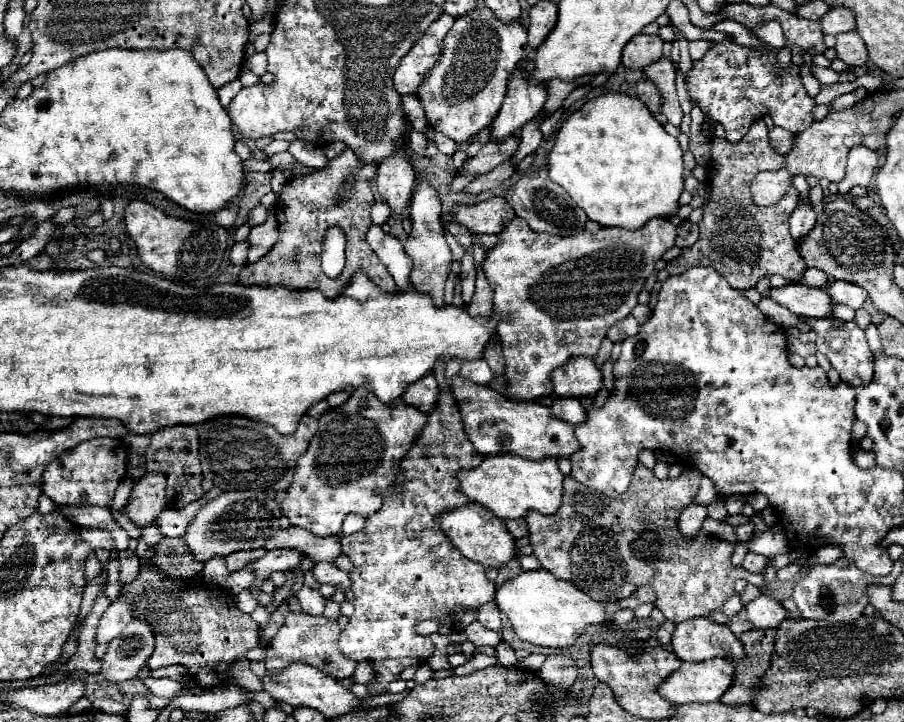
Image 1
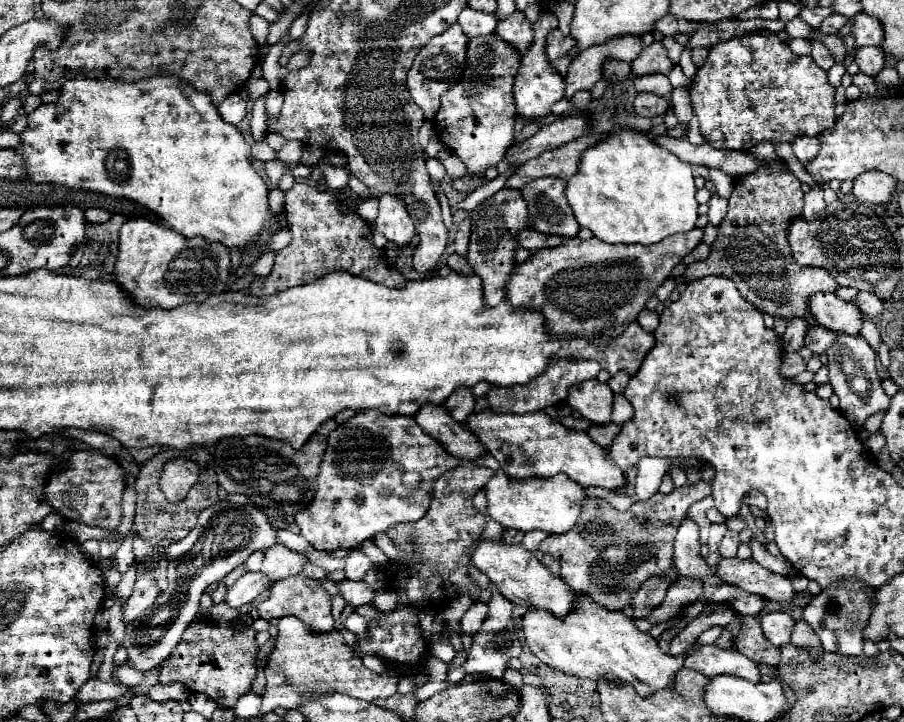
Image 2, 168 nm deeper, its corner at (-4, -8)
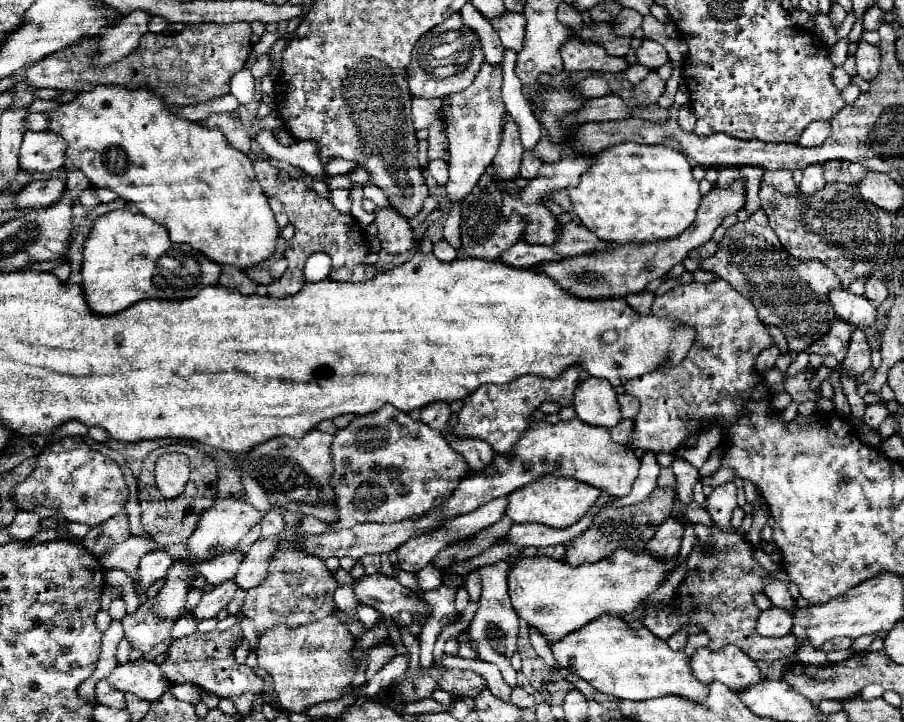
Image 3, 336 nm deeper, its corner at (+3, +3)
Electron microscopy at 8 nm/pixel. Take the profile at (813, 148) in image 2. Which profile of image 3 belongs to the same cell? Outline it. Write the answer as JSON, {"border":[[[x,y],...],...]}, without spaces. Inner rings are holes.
{"border":[[[814,121],[808,125],[808,129],[804,129],[802,137],[800,137],[800,145],[802,147],[816,147],[822,145],[832,133],[832,125],[828,121]]]}

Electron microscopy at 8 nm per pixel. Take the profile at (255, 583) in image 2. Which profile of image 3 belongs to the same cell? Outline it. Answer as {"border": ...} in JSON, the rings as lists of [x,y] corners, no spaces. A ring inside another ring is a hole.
{"border":[[[230,581],[214,587],[212,591],[204,593],[202,601],[200,601],[198,607],[192,611],[192,617],[194,617],[196,621],[214,619],[214,617],[220,613],[220,609],[224,609],[224,607],[232,601],[232,597],[234,597],[236,591],[238,591],[238,589],[234,589],[234,585],[230,585]]]}

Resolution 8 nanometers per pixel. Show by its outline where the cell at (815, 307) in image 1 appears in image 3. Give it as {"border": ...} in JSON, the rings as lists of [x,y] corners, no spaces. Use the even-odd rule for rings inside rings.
{"border":[[[836,289],[830,295],[830,303],[842,321],[860,329],[870,327],[878,317],[878,309],[866,297],[858,297],[848,289]]]}

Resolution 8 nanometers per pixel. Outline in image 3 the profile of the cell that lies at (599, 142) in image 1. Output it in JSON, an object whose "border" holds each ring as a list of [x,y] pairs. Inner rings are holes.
{"border":[[[622,143],[594,155],[592,167],[580,177],[580,185],[568,189],[574,211],[584,227],[588,227],[600,241],[610,243],[656,243],[674,239],[696,221],[696,209],[700,205],[698,181],[692,177],[692,165],[688,157],[676,149],[664,145],[638,145]]]}

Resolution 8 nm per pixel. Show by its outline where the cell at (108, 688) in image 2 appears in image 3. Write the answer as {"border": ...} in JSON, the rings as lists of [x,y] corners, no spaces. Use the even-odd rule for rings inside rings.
{"border":[[[138,659],[118,665],[108,681],[122,693],[132,693],[144,701],[158,701],[166,691],[170,691],[172,683],[160,671],[154,661]]]}

